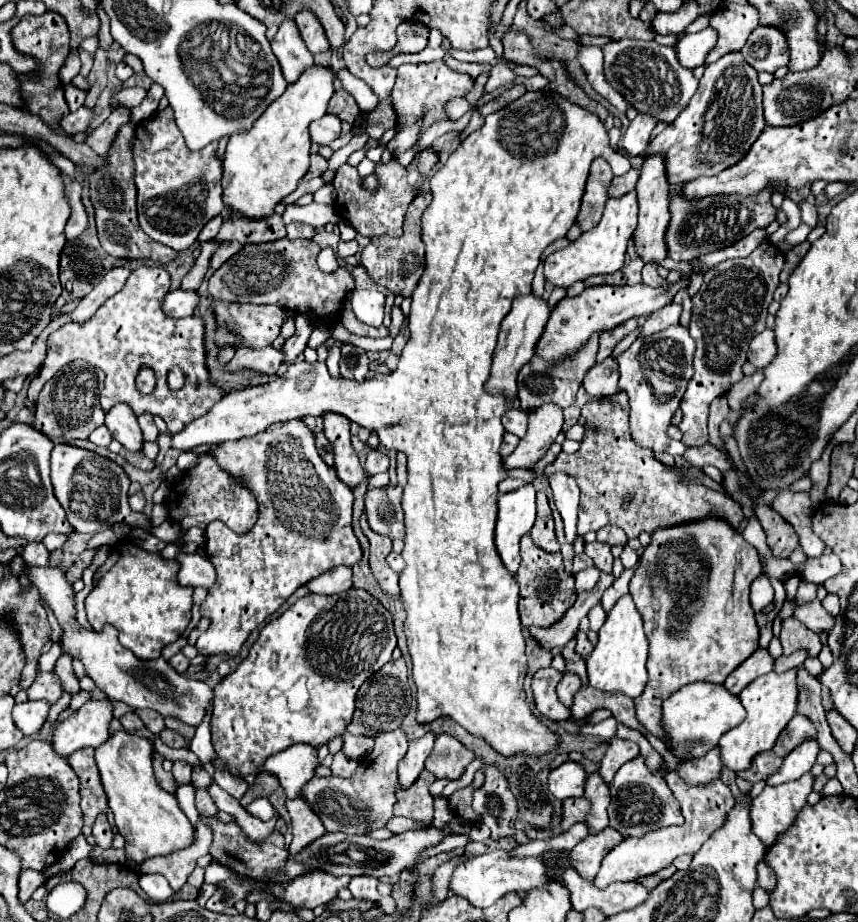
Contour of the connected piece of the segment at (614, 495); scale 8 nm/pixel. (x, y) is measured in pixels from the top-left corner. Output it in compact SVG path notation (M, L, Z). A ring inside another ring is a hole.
M622 391L606 399L588 401L582 407L582 417L598 425L600 431L594 433L588 429L576 453L560 453L556 461L546 467L546 475L556 471L566 473L574 477L580 487L578 533L586 535L588 531L598 531L604 525L616 525L626 531L628 539L634 539L642 531L654 533L656 529L700 521L702 517L722 517L728 525L738 529L744 513L734 499L722 491L712 491L702 483L682 483L674 469L664 467L654 459L650 449L634 445L634 439L630 437L628 411L630 403ZM626 499L630 499L628 507L624 507Z

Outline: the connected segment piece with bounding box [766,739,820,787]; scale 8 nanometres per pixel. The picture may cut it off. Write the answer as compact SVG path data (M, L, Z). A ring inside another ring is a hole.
M814 739L810 741L804 741L800 747L796 747L788 757L784 757L784 763L782 767L770 775L766 779L766 785L782 785L782 783L788 783L788 781L796 781L798 777L802 777L804 773L810 771L810 767L814 765L816 761L816 755L818 755L820 747Z

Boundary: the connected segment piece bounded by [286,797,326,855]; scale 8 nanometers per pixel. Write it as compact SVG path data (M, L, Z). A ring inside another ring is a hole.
M296 797L296 799L288 799L286 801L286 809L290 813L292 819L292 843L290 843L290 853L298 853L302 847L306 847L310 841L322 837L326 833L320 817L306 805L304 797Z

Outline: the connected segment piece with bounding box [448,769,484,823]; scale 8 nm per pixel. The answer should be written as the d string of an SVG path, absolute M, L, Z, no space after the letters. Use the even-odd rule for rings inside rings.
M478 769L476 775L474 775L474 781L468 787L454 791L454 795L448 799L448 805L454 811L454 815L458 815L458 817L462 817L462 819L466 819L470 823L478 823L480 821L478 813L472 809L472 793L478 787L482 787L482 783L484 783L484 773L482 773L482 769Z

